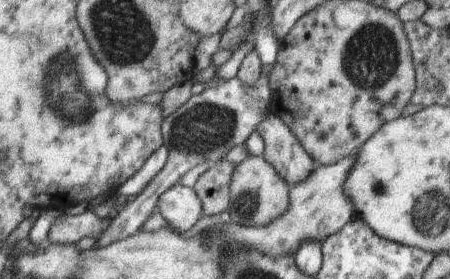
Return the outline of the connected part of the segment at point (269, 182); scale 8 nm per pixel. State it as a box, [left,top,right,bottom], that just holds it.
[227,155,290,226]

